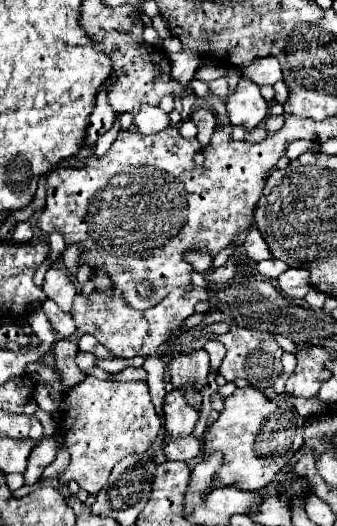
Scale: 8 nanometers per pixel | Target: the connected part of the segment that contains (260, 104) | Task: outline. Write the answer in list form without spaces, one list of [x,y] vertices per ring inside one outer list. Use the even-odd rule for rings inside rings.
[[[240,79],[236,93],[230,95],[226,109],[230,123],[242,125],[248,131],[258,127],[268,117],[268,103],[260,95],[260,87],[248,79]]]

